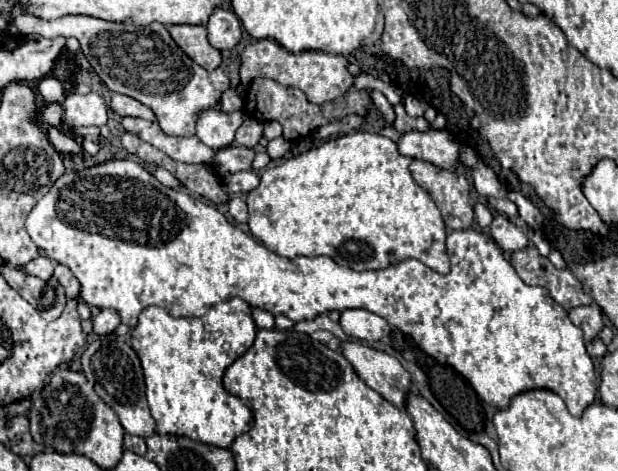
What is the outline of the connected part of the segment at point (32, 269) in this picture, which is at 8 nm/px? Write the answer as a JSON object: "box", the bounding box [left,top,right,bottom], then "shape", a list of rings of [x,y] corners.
{"box":[26,255,54,281],"shape":[[[40,255],[40,257],[32,259],[30,263],[26,263],[26,271],[30,275],[36,275],[36,277],[44,279],[44,281],[48,281],[52,277],[52,269],[54,269],[54,261],[50,261],[44,255]]]}

